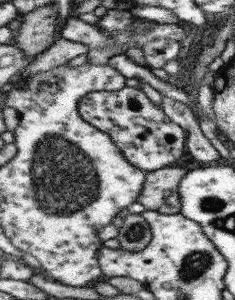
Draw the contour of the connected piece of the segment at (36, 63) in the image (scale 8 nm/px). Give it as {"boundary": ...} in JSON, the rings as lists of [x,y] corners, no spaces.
{"boundary":[[[59,36],[54,45],[44,53],[37,55],[19,77],[27,78],[37,73],[52,71],[57,67],[69,64],[75,57],[88,55],[90,50],[90,47],[84,43]]]}

